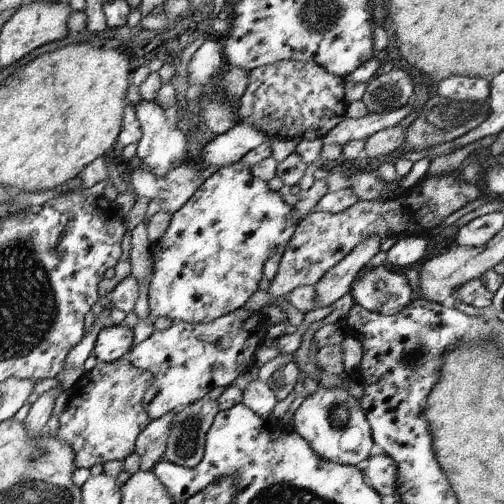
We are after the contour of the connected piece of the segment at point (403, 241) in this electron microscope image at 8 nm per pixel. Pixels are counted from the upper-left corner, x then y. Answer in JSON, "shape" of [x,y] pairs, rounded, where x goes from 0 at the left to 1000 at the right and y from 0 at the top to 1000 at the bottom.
{"shape":[[[839,464],[794,472],[766,504],[764,524],[772,534],[802,540],[849,502],[847,474],[849,466]]]}

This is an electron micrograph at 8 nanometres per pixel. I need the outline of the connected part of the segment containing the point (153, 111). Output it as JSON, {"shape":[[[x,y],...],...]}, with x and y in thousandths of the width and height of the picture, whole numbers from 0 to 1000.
{"shape":[[[282,196],[264,210],[282,254],[282,274],[274,282],[270,308],[282,319],[282,329],[302,343],[310,357],[325,353],[333,341],[367,323],[373,288],[369,266],[333,242],[327,220],[306,200]]]}

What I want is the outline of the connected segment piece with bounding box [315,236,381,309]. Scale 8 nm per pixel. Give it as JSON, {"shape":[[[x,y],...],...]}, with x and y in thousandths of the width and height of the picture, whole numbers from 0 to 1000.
{"shape":[[[734,468],[722,484],[702,492],[687,514],[659,530],[627,567],[627,613],[663,603],[692,583],[706,544],[718,536],[754,500],[754,474]]]}

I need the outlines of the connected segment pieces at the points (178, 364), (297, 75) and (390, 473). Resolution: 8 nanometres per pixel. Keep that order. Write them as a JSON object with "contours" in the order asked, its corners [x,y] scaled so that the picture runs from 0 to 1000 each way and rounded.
{"contours":[[[[480,611],[425,639],[345,639],[339,651],[306,657],[294,675],[266,687],[270,694],[254,700],[256,718],[302,742],[302,762],[282,790],[298,831],[405,792],[425,770],[460,764],[474,742],[506,726],[508,692],[524,679],[534,651],[524,621]]],[[[560,119],[496,141],[496,167],[476,194],[472,234],[512,250],[536,276],[627,278],[685,238],[688,214],[681,155],[655,147],[627,123]]],[[[766,901],[730,905],[730,911],[718,925],[728,962],[734,962],[750,982],[786,982],[790,933],[786,917],[774,905]]]]}

